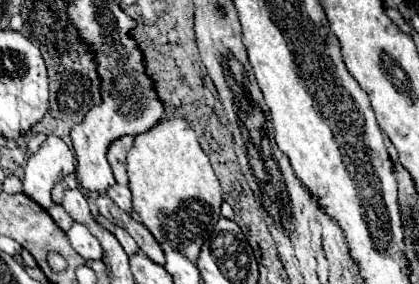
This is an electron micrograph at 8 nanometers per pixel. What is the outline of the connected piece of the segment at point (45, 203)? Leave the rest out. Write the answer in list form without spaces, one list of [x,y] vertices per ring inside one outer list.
[[[48,135],[38,153],[28,159],[24,169],[24,195],[34,199],[44,209],[50,209],[54,205],[50,191],[54,183],[62,181],[68,173],[74,173],[72,151],[60,137]]]

